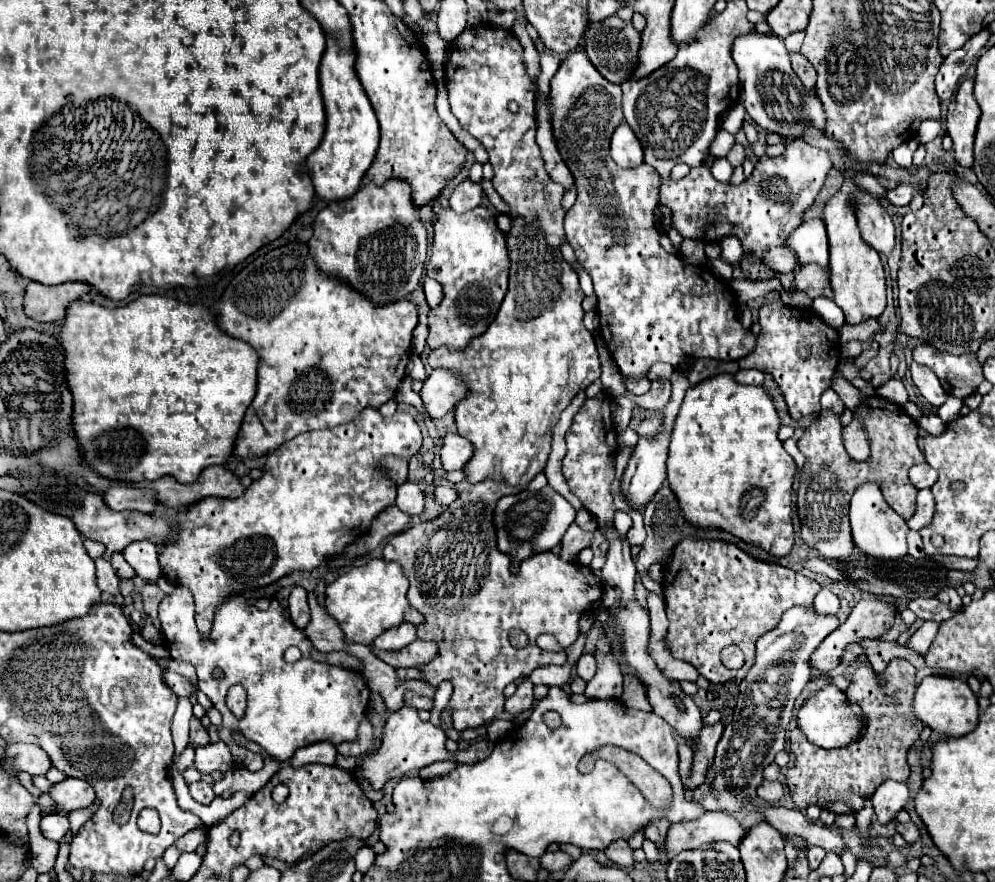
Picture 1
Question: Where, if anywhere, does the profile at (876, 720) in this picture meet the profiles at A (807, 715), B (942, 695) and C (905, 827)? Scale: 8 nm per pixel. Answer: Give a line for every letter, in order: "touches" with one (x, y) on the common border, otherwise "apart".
A: touches (847, 743)
B: touches (911, 711)
C: apart

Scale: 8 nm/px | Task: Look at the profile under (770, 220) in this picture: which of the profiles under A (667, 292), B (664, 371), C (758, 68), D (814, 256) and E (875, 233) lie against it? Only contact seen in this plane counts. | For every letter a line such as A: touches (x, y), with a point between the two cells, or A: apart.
A: touches (658, 192)
B: apart
C: touches (794, 139)
D: touches (791, 249)
E: apart

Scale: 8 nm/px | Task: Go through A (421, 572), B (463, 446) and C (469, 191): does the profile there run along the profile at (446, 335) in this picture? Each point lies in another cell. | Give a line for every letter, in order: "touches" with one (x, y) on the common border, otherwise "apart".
A: touches (496, 312)
B: apart
C: touches (464, 212)

